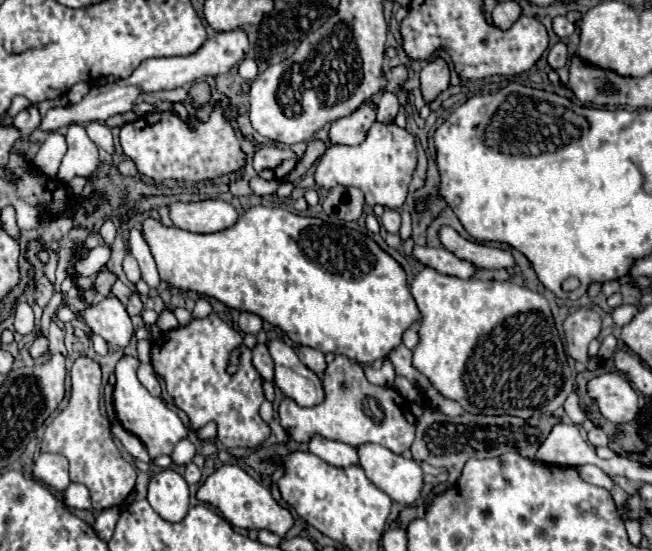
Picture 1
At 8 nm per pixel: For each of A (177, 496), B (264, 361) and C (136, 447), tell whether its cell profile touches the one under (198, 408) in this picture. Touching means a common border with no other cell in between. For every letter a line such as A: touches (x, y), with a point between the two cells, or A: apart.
A: apart
B: touches (254, 366)
C: apart

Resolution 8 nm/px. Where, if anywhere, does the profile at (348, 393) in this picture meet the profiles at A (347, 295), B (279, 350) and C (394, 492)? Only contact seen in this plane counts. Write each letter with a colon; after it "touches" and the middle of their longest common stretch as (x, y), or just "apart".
A: touches (348, 358)
B: touches (310, 406)
C: touches (381, 446)

